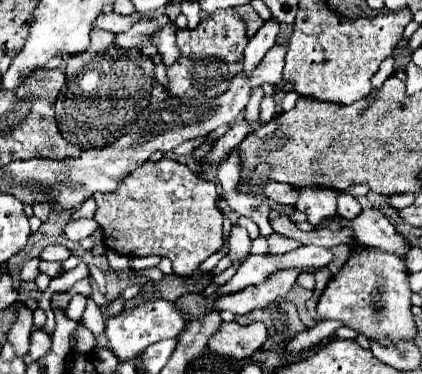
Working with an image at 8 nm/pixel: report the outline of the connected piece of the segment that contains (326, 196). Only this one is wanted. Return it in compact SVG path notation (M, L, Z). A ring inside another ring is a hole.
M302 188L294 208L304 212L312 226L318 226L336 214L336 192L332 188Z

